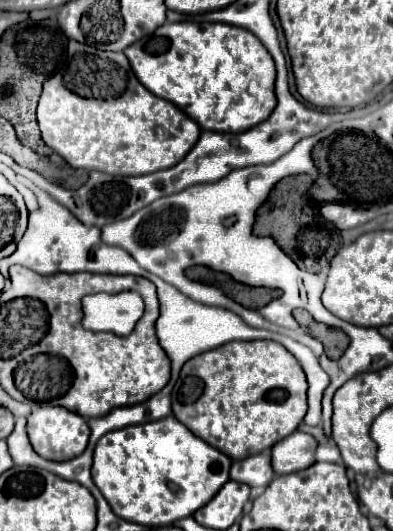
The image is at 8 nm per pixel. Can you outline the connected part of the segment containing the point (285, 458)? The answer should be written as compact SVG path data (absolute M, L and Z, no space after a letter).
M303 431L291 433L289 437L281 439L271 447L273 471L277 475L287 475L311 467L315 463L317 445L319 443Z

